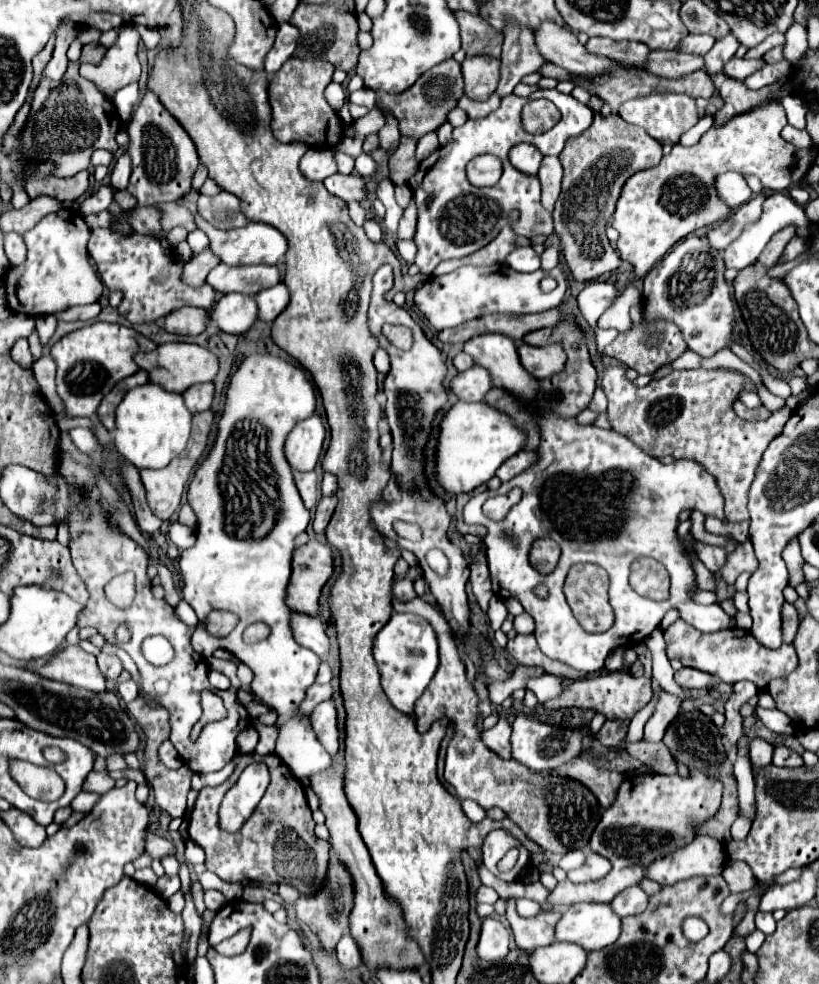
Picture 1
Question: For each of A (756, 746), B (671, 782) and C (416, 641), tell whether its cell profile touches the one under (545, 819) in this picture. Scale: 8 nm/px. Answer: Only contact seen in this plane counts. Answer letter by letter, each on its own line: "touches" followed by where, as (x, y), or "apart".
A: apart
B: touches (594, 829)
C: touches (437, 649)

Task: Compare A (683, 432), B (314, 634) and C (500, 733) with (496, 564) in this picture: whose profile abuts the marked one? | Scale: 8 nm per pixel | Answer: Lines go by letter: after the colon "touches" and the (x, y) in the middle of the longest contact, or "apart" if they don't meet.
A: touches (708, 472)
B: apart
C: apart

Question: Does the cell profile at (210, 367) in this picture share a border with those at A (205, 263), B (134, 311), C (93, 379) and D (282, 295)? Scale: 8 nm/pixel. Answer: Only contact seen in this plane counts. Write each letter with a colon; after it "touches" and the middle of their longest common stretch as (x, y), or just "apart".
A: apart
B: apart
C: touches (142, 351)
D: apart

